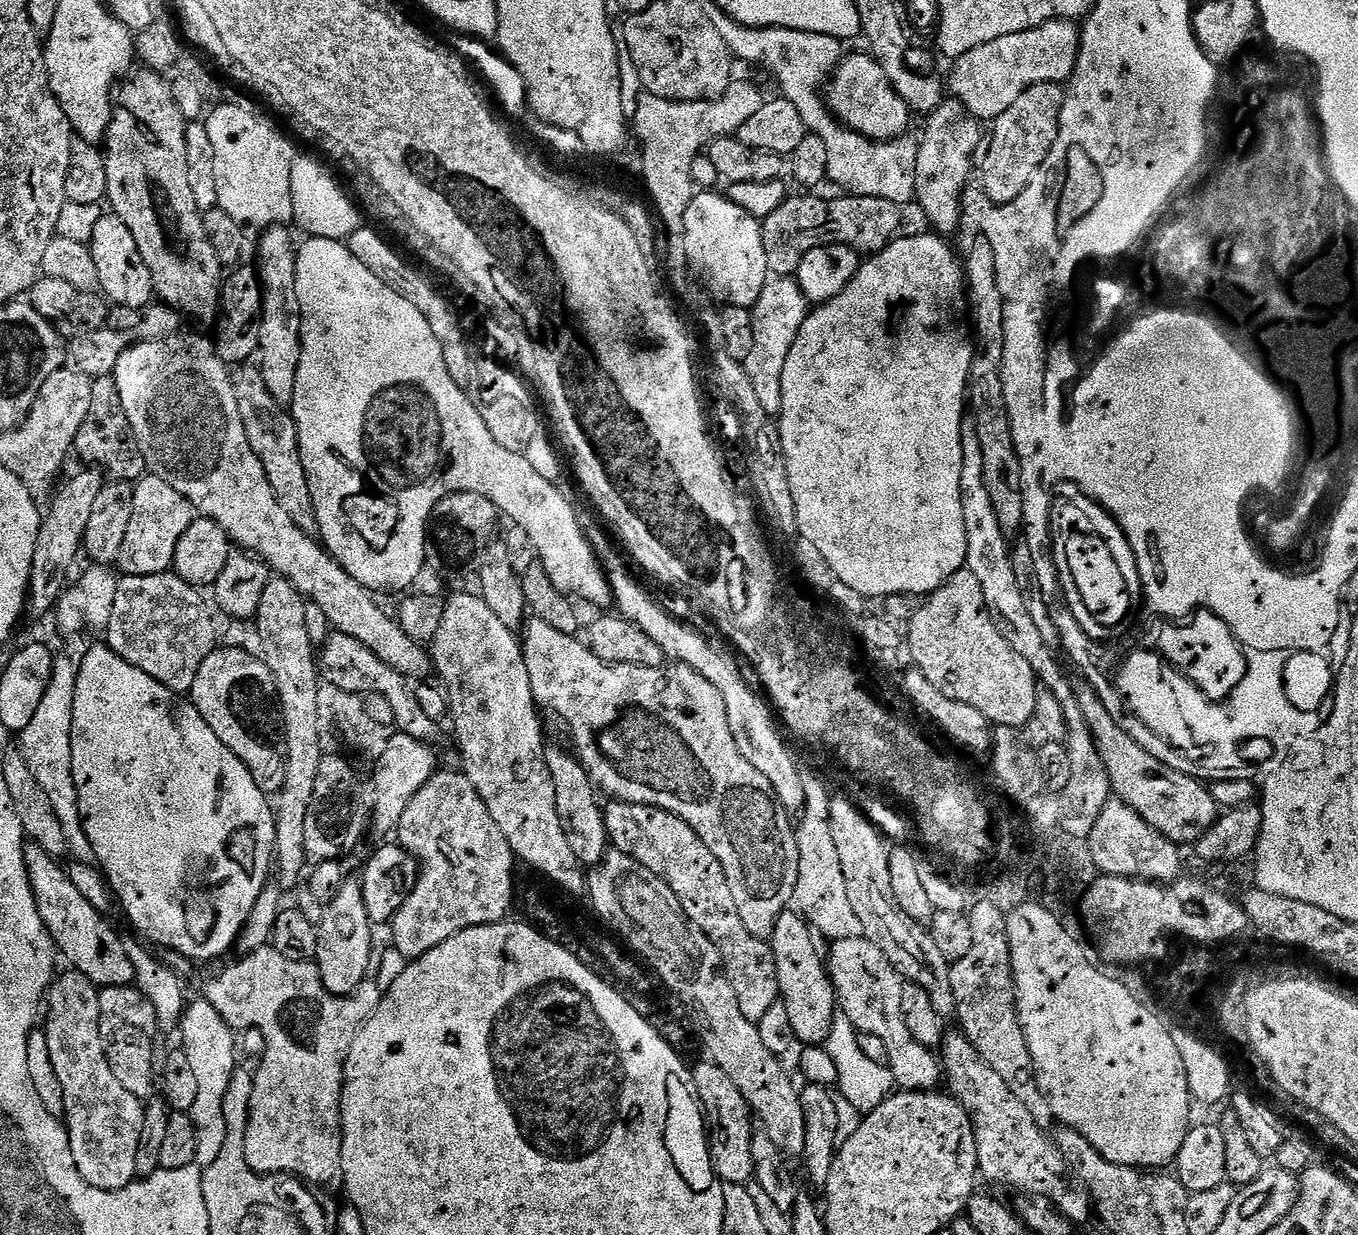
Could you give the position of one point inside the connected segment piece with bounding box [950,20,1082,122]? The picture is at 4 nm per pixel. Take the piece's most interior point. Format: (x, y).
(988, 80)

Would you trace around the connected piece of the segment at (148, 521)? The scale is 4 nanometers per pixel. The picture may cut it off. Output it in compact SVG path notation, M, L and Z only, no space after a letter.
M147 475L140 484L135 514L127 530L122 554L121 573L127 576L149 576L169 571L182 536L196 518L196 511L189 500L182 498L172 486L167 486L157 476Z

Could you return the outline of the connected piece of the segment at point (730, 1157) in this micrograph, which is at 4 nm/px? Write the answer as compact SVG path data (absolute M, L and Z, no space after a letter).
M705 1060L705 1062L695 1066L692 1076L690 1072L690 1082L693 1091L697 1095L697 1100L700 1101L701 1107L704 1109L706 1126L709 1133L709 1152L712 1158L712 1167L717 1177L723 1183L728 1182L743 1185L749 1183L755 1175L755 1168L753 1166L753 1134L755 1129L751 1108L745 1098L742 1097L742 1092L727 1077L727 1073L711 1060Z

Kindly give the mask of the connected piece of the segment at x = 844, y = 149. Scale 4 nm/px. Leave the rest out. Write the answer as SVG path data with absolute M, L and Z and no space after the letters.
M789 28L739 29L740 40L734 44L737 61L761 64L773 72L784 83L783 99L789 100L802 114L807 131L826 142L829 154L828 180L836 183L840 190L854 196L882 198L901 206L917 199L917 172L920 145L916 140L901 138L891 142L870 140L860 132L840 123L832 115L822 89L845 59L845 45L826 34L810 34Z

